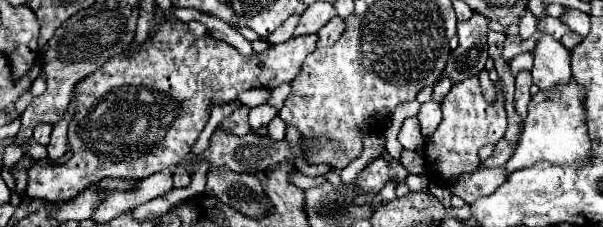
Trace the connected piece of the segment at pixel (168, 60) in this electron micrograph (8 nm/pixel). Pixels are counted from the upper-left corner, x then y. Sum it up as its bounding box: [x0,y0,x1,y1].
[27,20,317,206]

